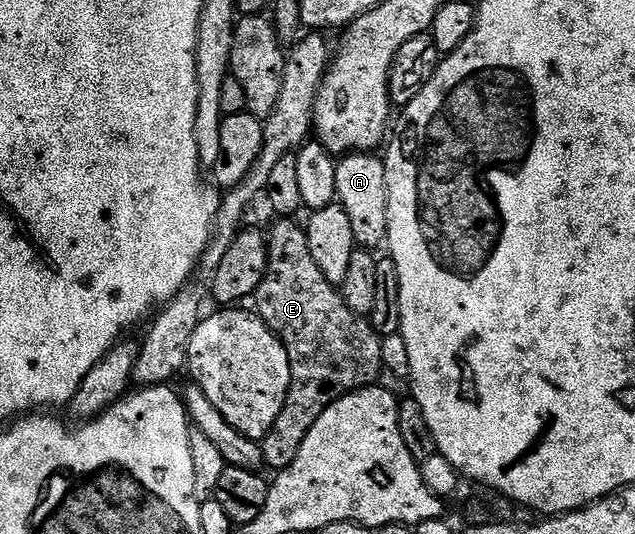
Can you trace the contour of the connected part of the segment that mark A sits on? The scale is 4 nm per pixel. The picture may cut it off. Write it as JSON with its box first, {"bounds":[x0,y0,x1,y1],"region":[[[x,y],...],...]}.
{"bounds":[335,151,389,250],"region":[[[374,151],[349,152],[338,157],[335,169],[335,198],[345,214],[349,214],[356,245],[363,250],[379,250],[379,247],[382,249],[387,243],[389,230],[389,186],[385,186],[383,156]]]}

